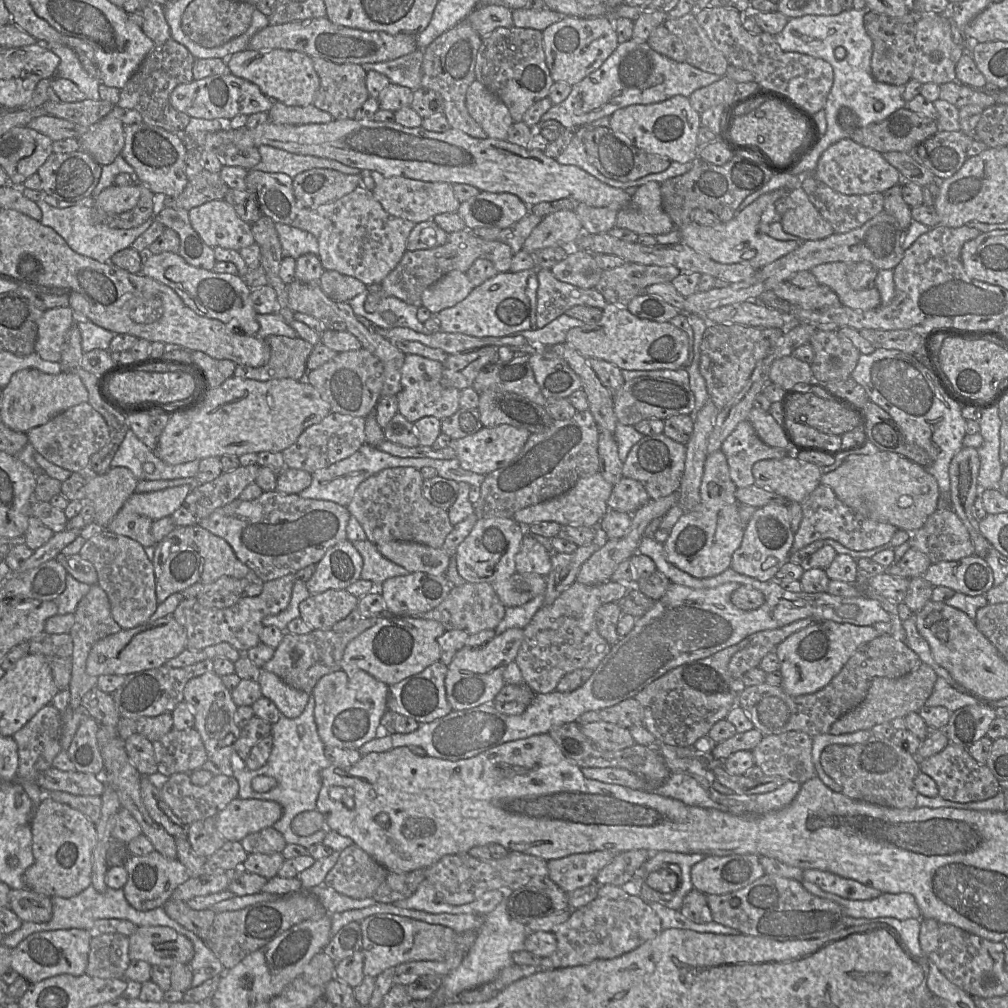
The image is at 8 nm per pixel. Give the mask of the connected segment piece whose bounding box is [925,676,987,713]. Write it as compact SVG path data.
M942 677L936 679L933 691L925 705L931 707L942 706L950 713L971 705L987 703L972 693L960 692L949 685Z

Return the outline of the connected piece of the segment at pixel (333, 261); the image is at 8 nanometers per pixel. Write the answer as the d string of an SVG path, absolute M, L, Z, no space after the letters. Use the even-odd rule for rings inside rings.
M248 170L246 187L256 198L263 215L275 223L307 231L314 235L318 242L318 257L324 270L334 270L362 281L366 286L380 284L381 281L397 266L407 251L406 243L415 223L387 213L375 199L372 191L363 185L343 197L322 204L316 208L307 208L297 203L292 185L292 178L285 173L269 173L260 170Z

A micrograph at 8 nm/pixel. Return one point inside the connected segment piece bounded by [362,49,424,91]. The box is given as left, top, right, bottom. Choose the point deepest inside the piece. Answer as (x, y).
(406, 71)

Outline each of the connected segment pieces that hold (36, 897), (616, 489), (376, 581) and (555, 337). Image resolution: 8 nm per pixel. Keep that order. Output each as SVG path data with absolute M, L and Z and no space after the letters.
M11 889L9 908L23 922L48 922L53 914L51 898L29 889Z
M622 477L613 486L608 499L609 509L633 514L650 501L649 494L637 480Z
M368 539L352 543L363 559L361 579L371 581L376 588L379 588L386 579L409 573L402 566L385 558Z
M562 314L546 326L535 330L525 330L511 335L522 335L531 342L540 342L546 347L566 342L566 336L570 329L582 327L585 323L579 319Z

